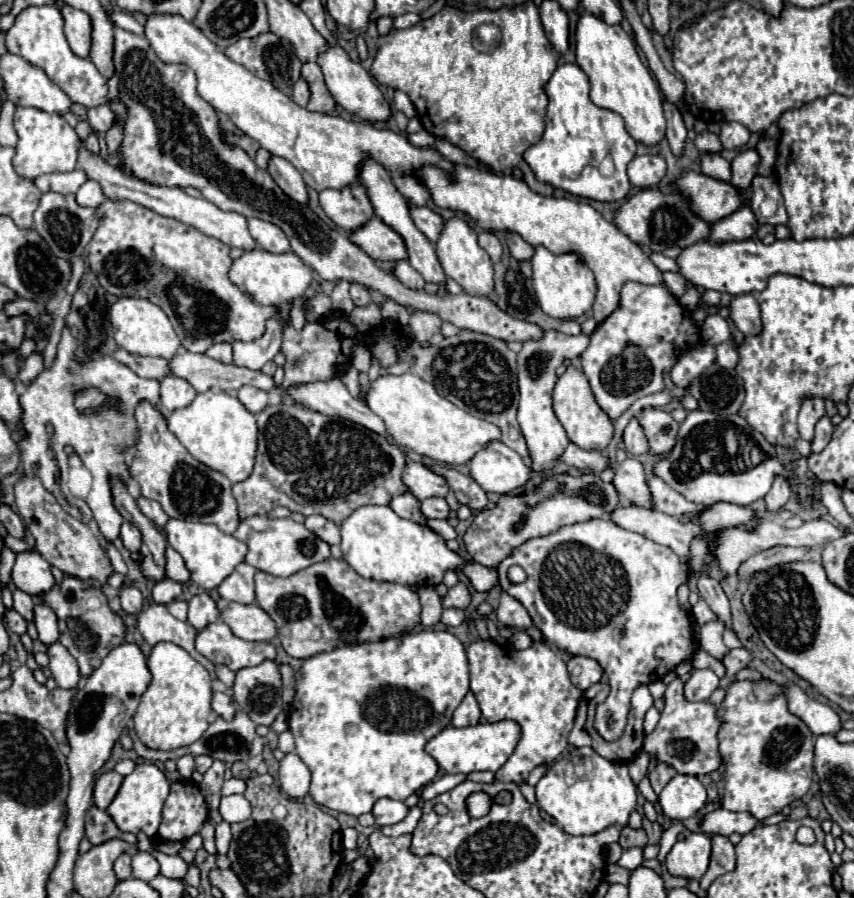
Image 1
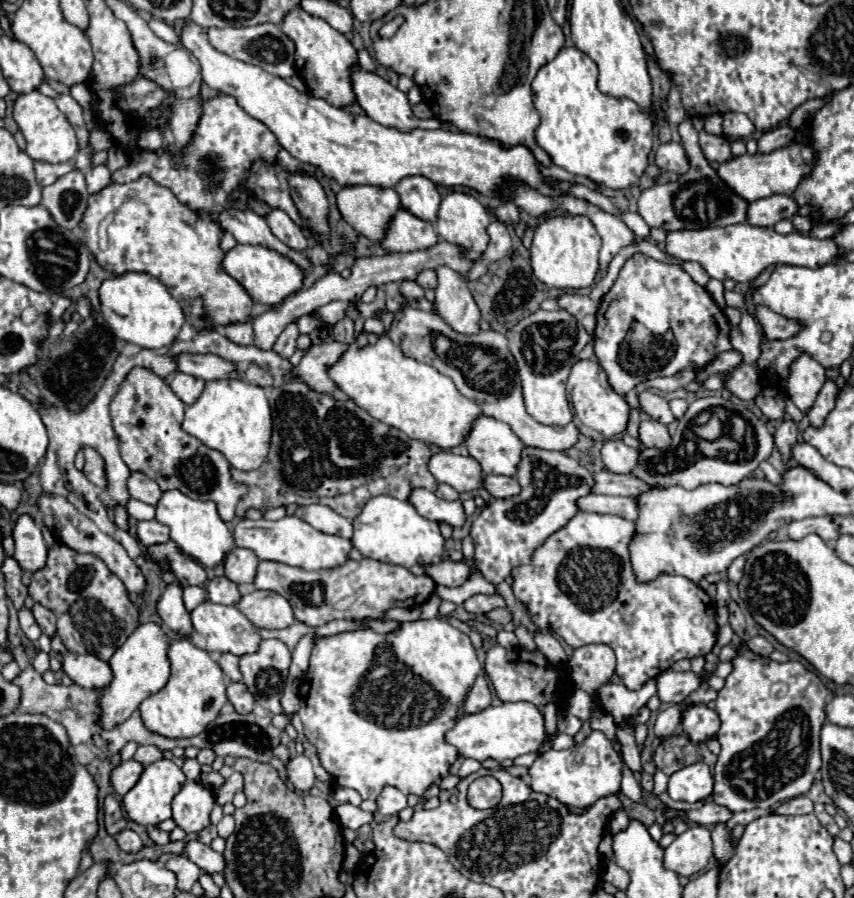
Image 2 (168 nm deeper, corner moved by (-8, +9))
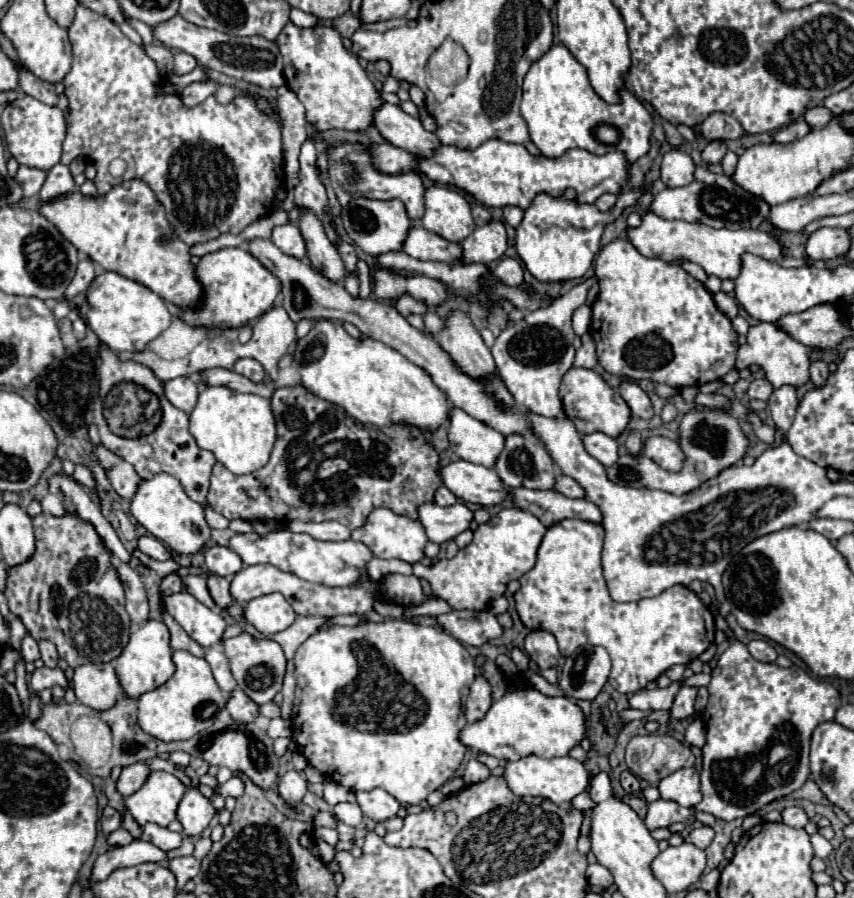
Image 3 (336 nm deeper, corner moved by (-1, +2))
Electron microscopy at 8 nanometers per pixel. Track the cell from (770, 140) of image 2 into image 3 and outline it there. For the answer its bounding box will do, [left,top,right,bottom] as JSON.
[773,120,811,144]

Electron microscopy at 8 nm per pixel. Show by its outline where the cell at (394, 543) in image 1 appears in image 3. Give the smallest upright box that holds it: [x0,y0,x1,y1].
[351,508,429,564]

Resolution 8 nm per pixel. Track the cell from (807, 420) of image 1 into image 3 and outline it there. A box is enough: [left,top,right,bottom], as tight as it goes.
[735,322,809,388]

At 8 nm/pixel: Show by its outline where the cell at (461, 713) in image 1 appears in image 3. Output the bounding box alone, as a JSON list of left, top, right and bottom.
[465,676,491,722]

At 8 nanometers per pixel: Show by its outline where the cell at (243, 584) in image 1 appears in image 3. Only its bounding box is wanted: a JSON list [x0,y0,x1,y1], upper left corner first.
[205,544,243,576]

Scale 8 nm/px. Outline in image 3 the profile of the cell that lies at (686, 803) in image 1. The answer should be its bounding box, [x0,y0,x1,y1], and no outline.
[659,768,701,808]

